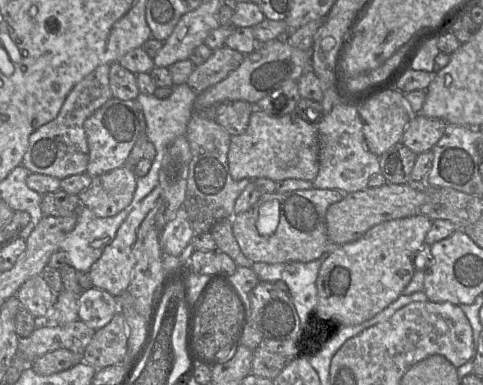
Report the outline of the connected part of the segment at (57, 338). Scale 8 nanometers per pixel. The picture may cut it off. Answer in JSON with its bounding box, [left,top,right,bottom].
[18,319,95,366]

